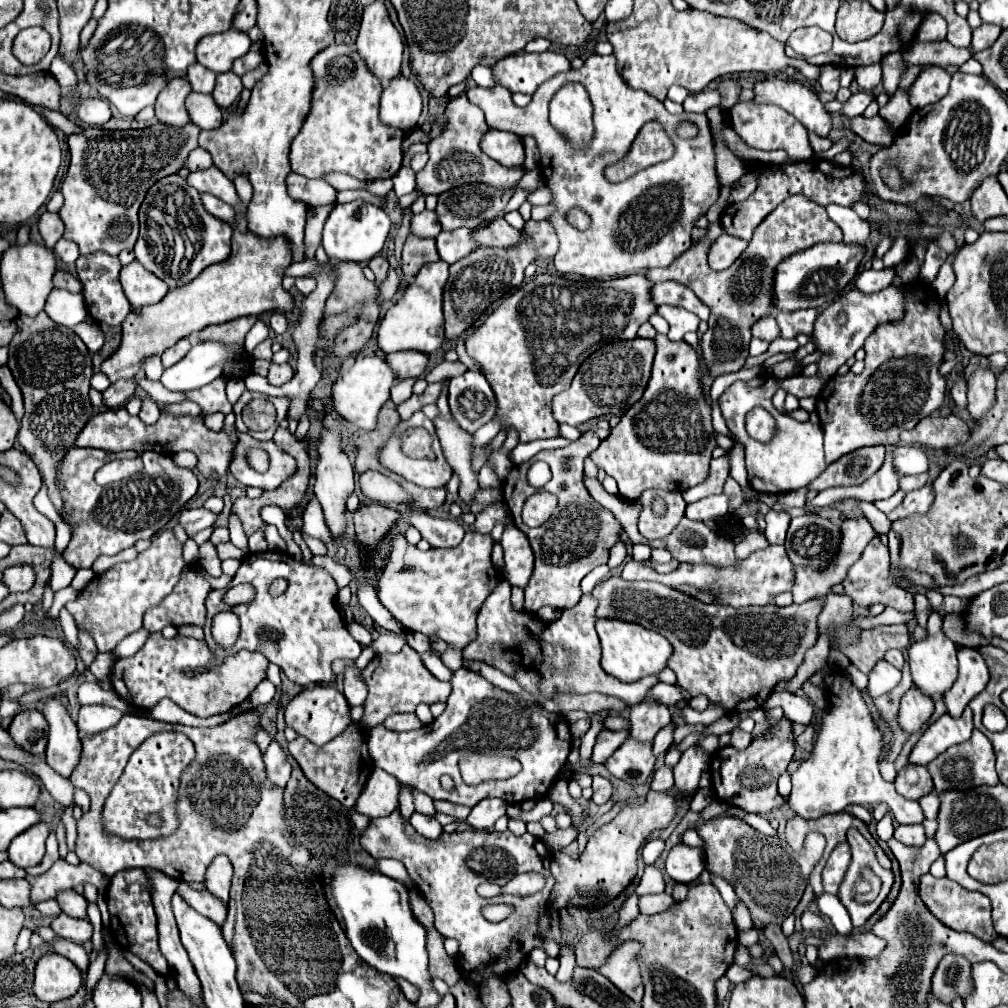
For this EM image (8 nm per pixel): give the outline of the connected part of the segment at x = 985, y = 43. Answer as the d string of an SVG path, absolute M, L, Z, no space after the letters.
M980 24L978 28L974 28L974 32L972 32L972 42L970 42L972 52L976 54L976 52L992 46L994 40L1000 36L1000 32L1002 32L1002 28L996 26L996 24Z

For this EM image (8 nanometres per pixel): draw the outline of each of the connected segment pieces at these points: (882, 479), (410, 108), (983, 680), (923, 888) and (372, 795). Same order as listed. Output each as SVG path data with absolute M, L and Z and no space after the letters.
M888 452L884 466L864 484L854 486L854 488L824 490L816 498L808 500L806 506L822 508L822 506L830 506L836 500L844 500L844 498L858 498L858 500L864 500L864 502L874 502L874 500L880 500L880 498L890 498L896 490L898 490L898 476L892 468L892 456Z
M398 76L388 82L380 100L380 120L402 132L408 132L416 126L422 112L422 98L418 86L404 76Z
M962 648L958 652L958 662L960 662L958 680L944 694L944 704L952 718L960 718L964 708L968 706L968 702L976 694L980 694L990 680L986 662L974 648Z
M924 874L922 880L920 880L920 898L926 904L926 908L930 908L930 912L936 918L940 918L940 922L944 926L954 928L958 932L970 932L984 942L992 942L992 940L998 938L998 934L994 932L992 920L990 920L990 900L988 900L988 896L984 896L980 892L964 890L962 886L958 886L956 882L952 882L948 878L934 878L932 874Z
M375 767L356 802L356 808L368 818L388 816L392 810L398 808L398 780Z

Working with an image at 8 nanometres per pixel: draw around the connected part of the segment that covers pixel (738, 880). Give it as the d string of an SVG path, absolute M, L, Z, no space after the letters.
M720 816L700 824L700 838L708 846L708 870L724 876L732 884L736 896L748 906L756 928L782 924L794 912L808 884L808 876L826 846L820 832L810 832L804 840L804 848L794 852L786 840L764 836L736 816Z

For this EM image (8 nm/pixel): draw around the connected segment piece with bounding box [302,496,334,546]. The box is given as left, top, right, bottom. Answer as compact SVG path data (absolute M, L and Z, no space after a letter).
M312 496L312 500L306 504L306 508L302 512L302 520L304 520L304 530L310 536L322 540L326 546L334 544L334 538L330 538L328 526L324 524L324 512L322 512L320 502L316 500L316 496Z

